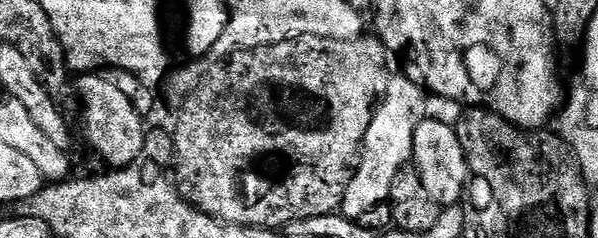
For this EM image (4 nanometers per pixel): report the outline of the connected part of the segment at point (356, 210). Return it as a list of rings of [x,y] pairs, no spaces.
[[[400,74],[390,75],[374,107],[372,120],[365,131],[353,171],[345,183],[339,201],[340,215],[356,220],[367,211],[376,209],[388,199],[390,184],[398,172],[412,159],[414,128],[419,123],[419,106],[423,90]]]

